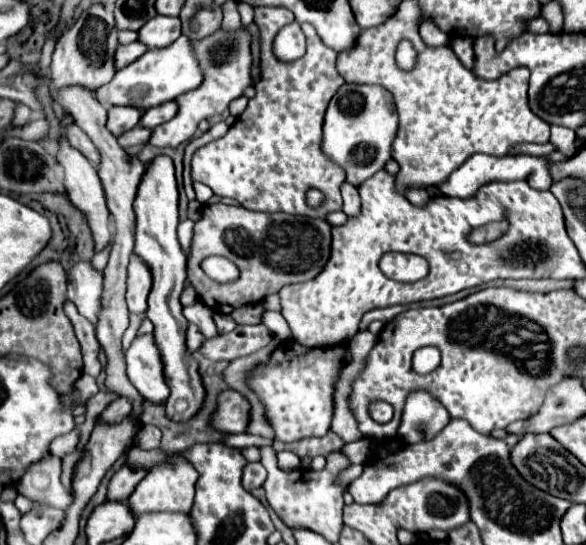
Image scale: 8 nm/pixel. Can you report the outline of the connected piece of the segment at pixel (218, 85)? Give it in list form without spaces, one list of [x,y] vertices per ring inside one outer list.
[[[239,26],[237,30],[219,28],[215,34],[209,34],[207,38],[203,38],[203,42],[191,40],[191,46],[195,50],[195,58],[199,62],[199,68],[203,70],[203,82],[195,90],[189,90],[187,94],[181,94],[179,98],[175,98],[175,102],[179,106],[175,118],[159,124],[153,130],[153,136],[149,140],[157,148],[179,146],[181,142],[189,140],[195,134],[201,120],[223,114],[235,98],[243,96],[245,90],[253,86],[251,34],[249,34],[247,26]]]

